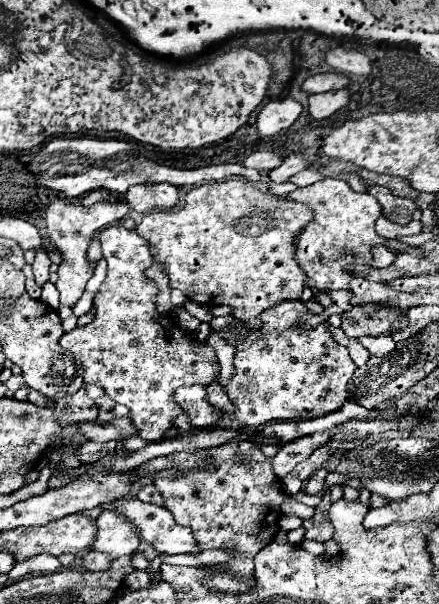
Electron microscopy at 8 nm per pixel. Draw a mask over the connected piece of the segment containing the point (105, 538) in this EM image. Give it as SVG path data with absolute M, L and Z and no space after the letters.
M106 507L100 517L96 519L96 541L92 543L92 549L108 553L112 559L118 559L122 555L132 555L138 549L140 537L136 527L118 511L112 507Z

